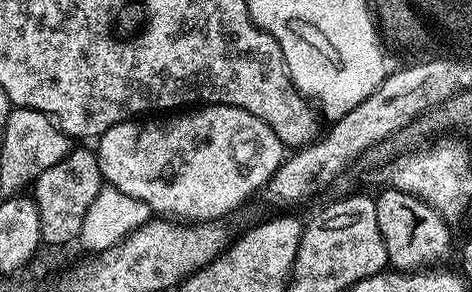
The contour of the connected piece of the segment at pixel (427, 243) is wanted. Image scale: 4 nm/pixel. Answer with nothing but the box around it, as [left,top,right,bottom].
[375,186,454,273]

